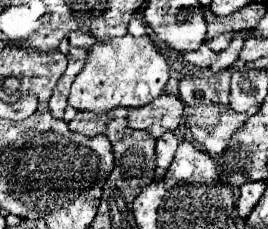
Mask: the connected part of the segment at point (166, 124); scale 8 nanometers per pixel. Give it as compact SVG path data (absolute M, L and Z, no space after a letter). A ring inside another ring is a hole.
M162 94L144 108L130 108L128 126L144 130L154 138L160 138L164 132L174 132L178 128L182 112L184 102L178 96Z

